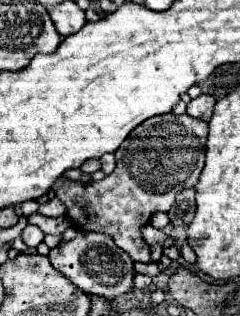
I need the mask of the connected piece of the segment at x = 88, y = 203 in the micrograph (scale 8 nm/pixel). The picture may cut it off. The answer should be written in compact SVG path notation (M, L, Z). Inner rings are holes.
M171 112L161 114L159 118L149 118L147 122L143 122L143 126L139 126L139 130L133 130L131 138L127 138L127 142L123 142L123 146L119 146L119 150L115 152L117 166L111 172L111 176L105 176L101 182L89 182L87 186L75 184L75 182L61 184L61 180L59 180L55 184L55 194L59 200L65 202L69 218L81 230L105 232L135 262L151 262L149 246L141 238L141 226L145 226L155 212L167 212L173 206L177 192L181 192L185 188L193 188L197 184L197 178L205 166L205 140L207 140L207 122L205 120L197 120L187 114L173 116Z

